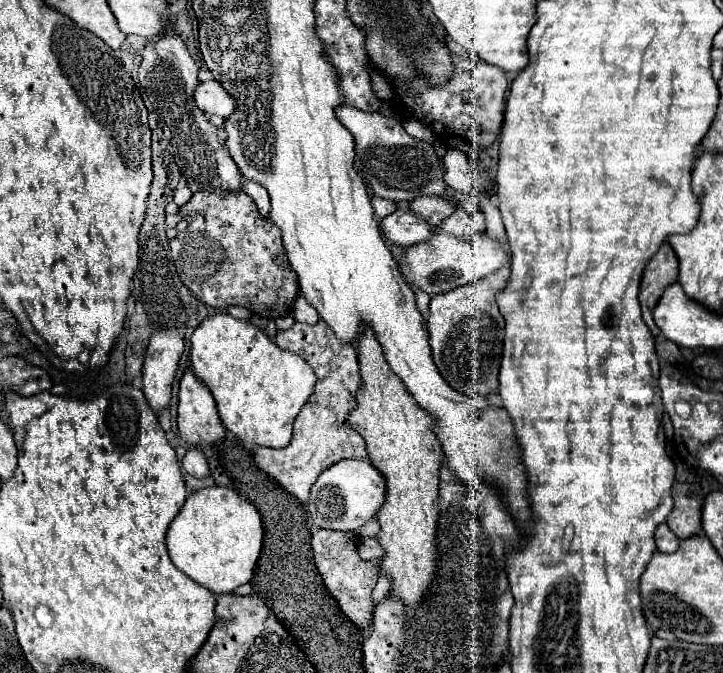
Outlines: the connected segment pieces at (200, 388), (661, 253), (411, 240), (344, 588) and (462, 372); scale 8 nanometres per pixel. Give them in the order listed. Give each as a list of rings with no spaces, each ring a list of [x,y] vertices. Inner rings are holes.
[[[191,369],[185,371],[179,387],[177,429],[183,441],[193,445],[211,445],[225,437],[225,425],[215,409],[209,389],[197,381]]]
[[[663,243],[659,247],[659,251],[649,259],[643,271],[641,287],[639,287],[639,303],[641,303],[643,319],[655,337],[659,335],[659,329],[653,321],[653,309],[661,299],[665,287],[677,281],[677,271],[679,271],[679,263],[669,243]]]
[[[401,209],[383,217],[379,229],[389,243],[399,247],[409,247],[427,241],[431,237],[431,227],[423,217],[419,217],[413,211],[401,211]]]
[[[317,529],[313,533],[313,561],[317,565],[317,571],[327,587],[327,591],[333,595],[333,599],[339,603],[343,613],[359,627],[367,629],[371,625],[373,617],[373,597],[371,591],[379,579],[379,559],[363,561],[357,553],[357,535],[351,531],[331,531],[331,529]]]
[[[473,281],[463,287],[457,287],[449,293],[435,295],[429,303],[429,317],[427,317],[427,329],[431,335],[431,349],[433,349],[433,361],[447,379],[447,383],[461,393],[467,395],[491,395],[499,389],[499,367],[501,367],[501,351],[503,351],[503,317],[499,313],[499,307],[495,303],[493,289],[483,281]]]

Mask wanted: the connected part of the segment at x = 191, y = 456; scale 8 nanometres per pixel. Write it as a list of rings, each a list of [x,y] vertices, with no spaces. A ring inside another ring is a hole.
[[[189,449],[185,453],[185,457],[181,459],[181,465],[193,477],[205,477],[205,475],[209,475],[207,459],[205,459],[205,455],[199,449]]]

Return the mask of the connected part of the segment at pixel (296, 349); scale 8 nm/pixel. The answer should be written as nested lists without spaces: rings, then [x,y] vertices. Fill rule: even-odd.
[[[319,321],[317,325],[295,323],[291,329],[279,331],[275,343],[281,349],[303,357],[313,367],[317,375],[317,385],[307,405],[295,419],[291,443],[283,449],[255,447],[253,463],[269,479],[281,483],[281,487],[289,495],[297,497],[299,503],[307,503],[309,489],[317,481],[319,473],[325,471],[325,467],[331,467],[333,463],[349,457],[367,459],[365,441],[349,423],[349,413],[355,409],[355,395],[361,389],[363,381],[359,375],[357,351],[353,349],[353,345],[343,345],[341,341],[337,341],[335,333],[323,321]]]

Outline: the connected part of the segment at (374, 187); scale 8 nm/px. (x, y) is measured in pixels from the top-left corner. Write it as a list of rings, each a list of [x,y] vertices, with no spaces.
[[[339,105],[335,115],[355,137],[355,169],[375,195],[391,201],[413,201],[421,195],[439,195],[447,199],[443,169],[433,147],[407,135],[401,119],[383,113],[365,113],[347,105]]]

